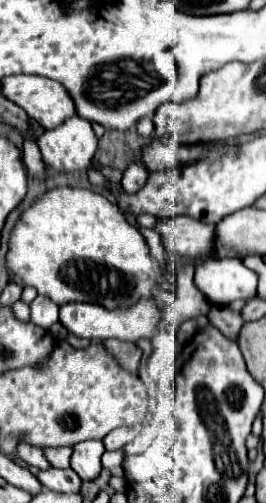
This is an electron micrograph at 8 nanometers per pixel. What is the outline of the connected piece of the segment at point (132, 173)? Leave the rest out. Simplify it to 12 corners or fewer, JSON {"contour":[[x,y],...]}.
{"contour":[[133,162],[123,172],[125,192],[137,192],[145,186],[149,170]]}

